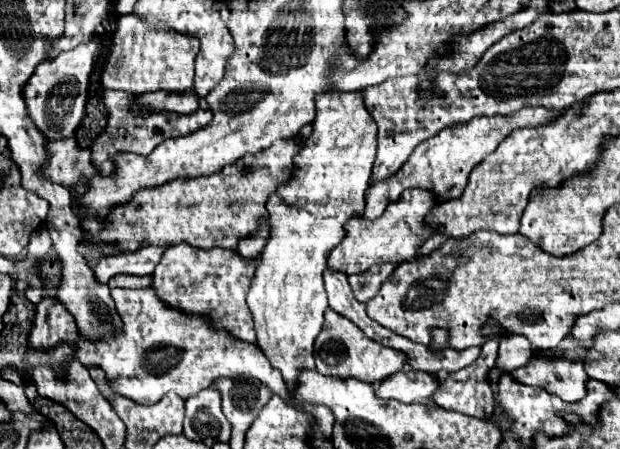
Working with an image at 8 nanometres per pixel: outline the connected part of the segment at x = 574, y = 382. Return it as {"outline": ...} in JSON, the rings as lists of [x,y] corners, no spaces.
{"outline":[[[536,356],[524,368],[518,368],[510,374],[524,384],[544,386],[548,392],[554,392],[566,402],[576,402],[584,398],[584,382],[588,380],[584,366],[580,362],[542,362]]]}

